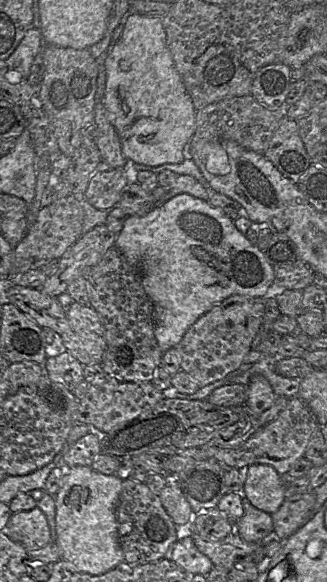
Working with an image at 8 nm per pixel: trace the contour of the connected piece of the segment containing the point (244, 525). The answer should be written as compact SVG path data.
M243 500L244 514L235 523L235 533L248 542L261 542L273 531L271 514Z

